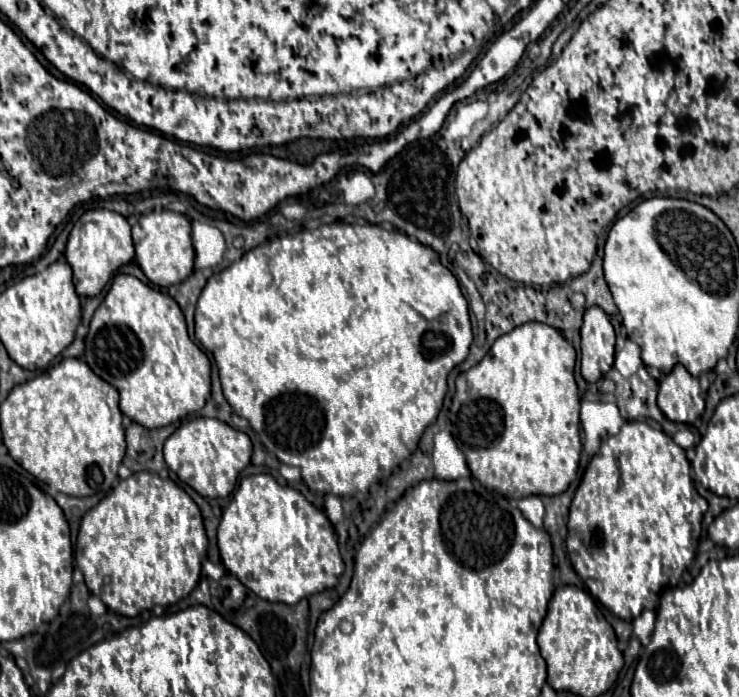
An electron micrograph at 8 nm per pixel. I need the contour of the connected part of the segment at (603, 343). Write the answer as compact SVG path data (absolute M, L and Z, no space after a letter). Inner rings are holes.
M599 306L585 310L581 326L581 376L587 382L597 382L613 366L615 330Z

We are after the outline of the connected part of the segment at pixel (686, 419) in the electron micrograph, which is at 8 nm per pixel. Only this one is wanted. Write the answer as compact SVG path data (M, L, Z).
M677 364L659 384L657 404L661 412L673 422L693 424L705 410L699 384L699 379L691 376L685 366Z

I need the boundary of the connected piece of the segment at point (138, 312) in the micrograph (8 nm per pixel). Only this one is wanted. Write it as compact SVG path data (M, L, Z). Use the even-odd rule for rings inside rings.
M117 274L89 324L85 362L121 394L121 412L147 428L167 426L205 406L211 362L191 342L179 304L139 278Z

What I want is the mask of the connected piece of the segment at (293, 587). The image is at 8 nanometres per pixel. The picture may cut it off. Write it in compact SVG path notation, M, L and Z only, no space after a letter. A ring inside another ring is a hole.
M271 474L241 480L231 504L222 512L217 545L225 568L269 602L297 604L309 594L333 588L345 568L327 516L299 490L281 486Z

